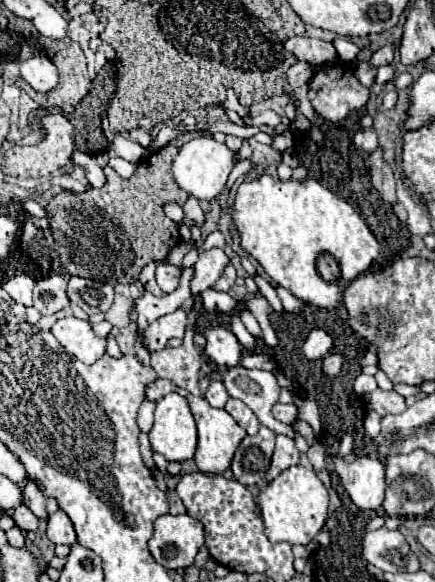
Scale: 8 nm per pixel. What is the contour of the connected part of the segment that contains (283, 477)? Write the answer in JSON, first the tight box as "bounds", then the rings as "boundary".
{"bounds":[258,464,328,544],"boundary":[[[300,464],[280,472],[266,488],[260,492],[258,506],[264,518],[266,536],[270,542],[288,542],[288,544],[308,544],[326,524],[328,518],[328,490],[320,482],[314,470],[308,470]]]}

